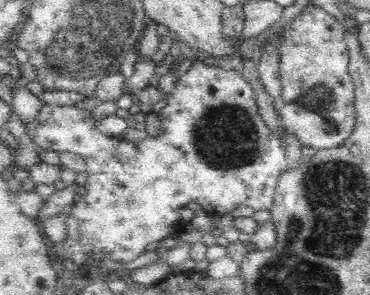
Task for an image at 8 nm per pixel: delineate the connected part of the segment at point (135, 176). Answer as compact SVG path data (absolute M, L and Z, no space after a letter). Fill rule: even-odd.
M196 60L175 83L158 117L162 134L149 135L140 141L126 141L103 134L96 128L93 114L75 105L43 104L34 121L24 123L28 136L38 147L58 153L80 154L87 165L86 193L77 197L72 211L68 213L68 237L64 243L54 244L59 259L72 260L83 272L90 265L98 267L102 259L131 263L146 252L149 244L161 243L172 235L181 217L176 213L192 201L198 202L214 217L234 215L240 205L271 212L278 181L291 163L286 158L283 142L272 134L258 113L253 87L244 79L242 72Z

